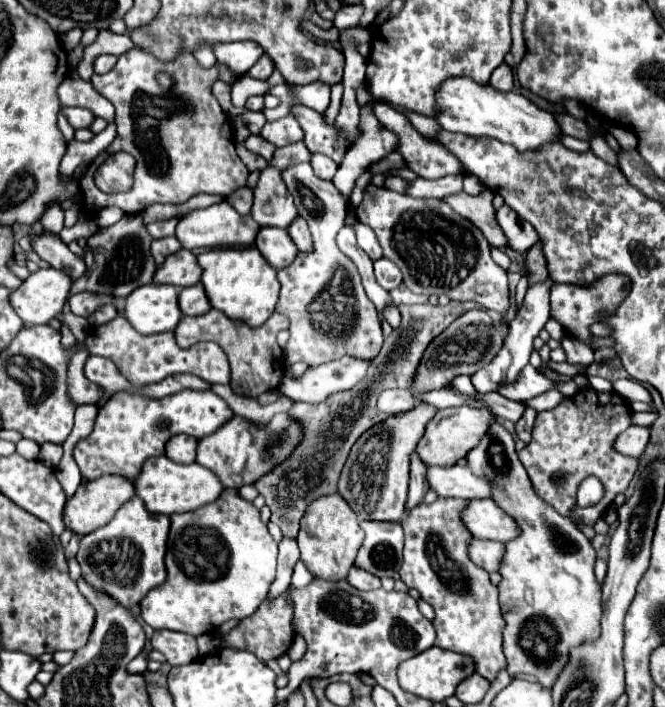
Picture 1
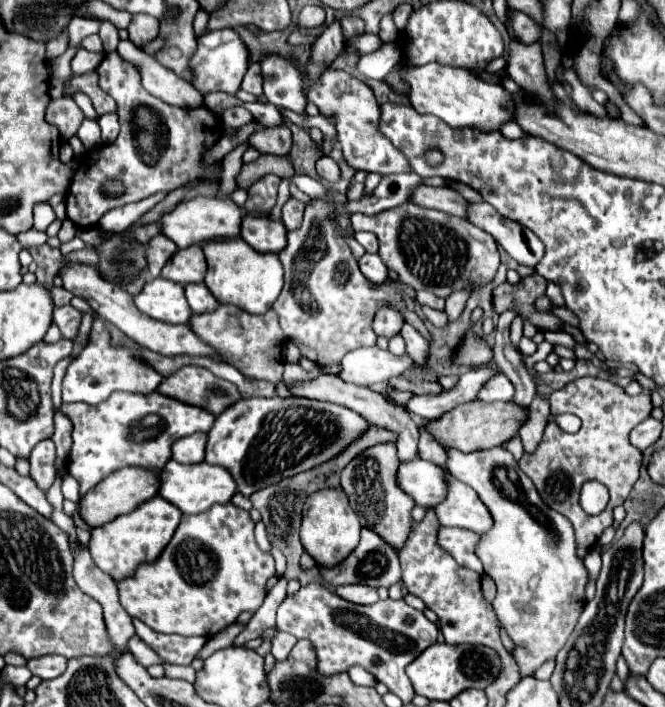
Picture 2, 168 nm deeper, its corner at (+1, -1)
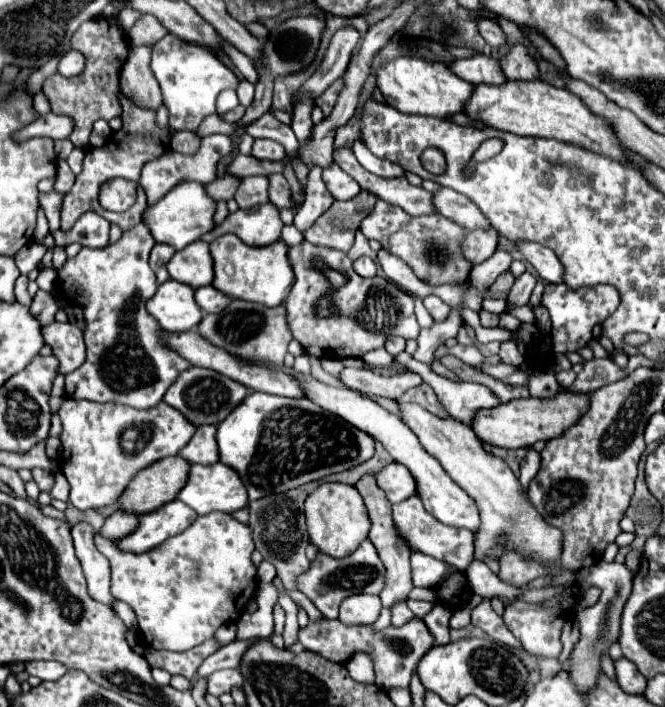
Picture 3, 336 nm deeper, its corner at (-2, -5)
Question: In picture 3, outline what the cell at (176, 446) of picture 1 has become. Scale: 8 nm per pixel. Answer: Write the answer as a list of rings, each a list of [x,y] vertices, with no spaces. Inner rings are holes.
[[[201,426],[189,440],[189,444],[179,452],[183,460],[189,464],[215,464],[219,460],[217,442],[215,442],[215,426]]]

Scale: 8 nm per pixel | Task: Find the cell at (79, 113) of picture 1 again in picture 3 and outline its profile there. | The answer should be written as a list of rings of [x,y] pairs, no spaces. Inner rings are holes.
[[[49,112],[35,122],[31,122],[27,128],[19,130],[15,136],[17,140],[29,140],[35,136],[47,136],[53,140],[65,140],[69,138],[69,132],[73,132],[73,120],[69,116],[57,116],[55,112]]]

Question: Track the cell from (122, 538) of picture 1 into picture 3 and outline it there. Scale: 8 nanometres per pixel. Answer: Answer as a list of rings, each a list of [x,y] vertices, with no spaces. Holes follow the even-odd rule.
[[[173,500],[169,504],[163,504],[159,510],[141,514],[137,528],[115,542],[115,546],[123,552],[133,552],[133,554],[143,554],[149,552],[157,546],[161,546],[165,540],[171,536],[177,536],[183,532],[187,526],[193,524],[197,514],[183,504],[181,500]]]

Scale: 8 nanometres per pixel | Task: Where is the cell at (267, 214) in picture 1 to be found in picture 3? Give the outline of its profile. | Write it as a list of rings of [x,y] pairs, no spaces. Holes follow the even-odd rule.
[[[249,176],[241,180],[235,200],[241,210],[249,210],[249,208],[267,204],[269,202],[269,180],[263,176]]]

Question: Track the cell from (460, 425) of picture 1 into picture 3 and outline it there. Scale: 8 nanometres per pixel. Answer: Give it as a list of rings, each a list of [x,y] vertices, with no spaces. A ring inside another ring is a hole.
[[[561,392],[549,400],[539,400],[539,398],[511,400],[495,408],[481,408],[473,416],[471,428],[477,434],[477,438],[485,444],[517,450],[517,448],[533,446],[539,440],[551,440],[559,436],[565,428],[569,428],[571,424],[575,424],[575,420],[581,418],[587,406],[589,406],[589,396],[569,394],[569,392]]]

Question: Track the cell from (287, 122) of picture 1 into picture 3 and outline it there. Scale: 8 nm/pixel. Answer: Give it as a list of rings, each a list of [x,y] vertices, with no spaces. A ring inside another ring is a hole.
[[[257,138],[253,142],[253,150],[251,154],[259,160],[281,160],[285,156],[285,148],[281,148],[281,144],[277,144],[275,140],[265,140],[265,138]]]

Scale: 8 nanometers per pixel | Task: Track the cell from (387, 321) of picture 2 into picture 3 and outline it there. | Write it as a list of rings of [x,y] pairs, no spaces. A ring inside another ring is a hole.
[[[389,336],[389,340],[385,342],[385,350],[387,350],[389,354],[397,356],[399,352],[405,350],[405,338],[401,338],[401,336]]]

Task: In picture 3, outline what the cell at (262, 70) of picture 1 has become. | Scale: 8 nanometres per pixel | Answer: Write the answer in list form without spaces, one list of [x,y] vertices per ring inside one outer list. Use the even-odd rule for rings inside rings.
[[[243,80],[239,86],[237,86],[237,96],[239,96],[239,102],[243,106],[249,106],[253,102],[253,96],[255,96],[255,86],[247,80]]]

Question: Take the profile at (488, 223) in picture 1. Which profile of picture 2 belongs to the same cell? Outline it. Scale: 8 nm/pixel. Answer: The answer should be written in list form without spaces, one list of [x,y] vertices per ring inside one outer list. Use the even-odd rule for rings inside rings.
[[[420,186],[410,194],[408,202],[422,206],[422,208],[434,208],[434,210],[446,212],[450,216],[466,218],[466,200],[448,186],[444,186],[444,188]]]

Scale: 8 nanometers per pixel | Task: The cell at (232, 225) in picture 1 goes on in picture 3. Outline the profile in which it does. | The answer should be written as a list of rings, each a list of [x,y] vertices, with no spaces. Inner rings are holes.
[[[181,182],[173,190],[169,190],[153,208],[145,210],[145,222],[149,224],[151,234],[157,242],[165,242],[171,244],[175,250],[181,250],[215,228],[215,210],[217,202],[207,196],[201,184]]]

